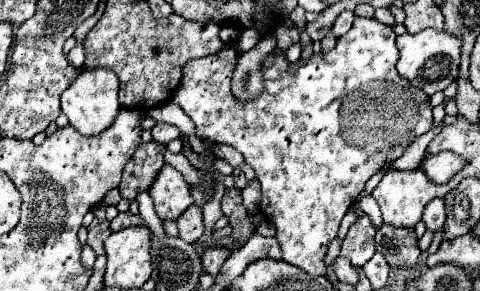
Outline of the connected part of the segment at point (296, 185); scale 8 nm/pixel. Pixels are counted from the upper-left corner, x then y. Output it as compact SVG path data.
M355 17L353 27L337 39L333 51L315 53L307 63L299 61L291 65L283 53L271 53L263 63L265 89L247 105L231 95L231 73L237 63L235 45L225 45L219 53L193 59L183 67L183 79L173 101L191 117L199 139L227 143L243 153L245 163L255 171L261 183L261 211L277 229L275 237L281 245L283 261L309 275L325 275L323 257L327 247L335 239L341 219L357 201L367 179L385 163L401 157L415 137L433 127L429 97L397 73L399 49L395 39L395 31L377 19Z

